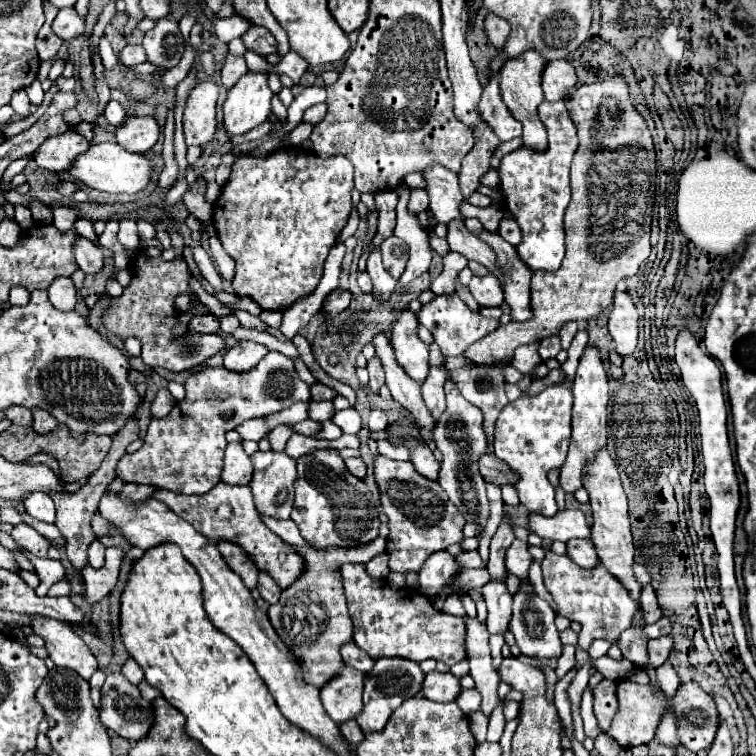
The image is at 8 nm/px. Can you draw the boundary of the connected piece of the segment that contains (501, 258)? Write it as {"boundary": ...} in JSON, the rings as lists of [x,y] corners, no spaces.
{"boundary":[[[465,219],[465,227],[477,237],[481,237],[483,241],[487,241],[491,249],[497,253],[497,263],[505,277],[503,293],[505,293],[505,303],[511,307],[511,319],[529,321],[533,317],[529,307],[529,301],[531,301],[529,281],[533,271],[529,271],[529,267],[525,267],[521,259],[517,259],[517,247],[509,245],[499,235],[491,235],[489,231],[485,231],[479,219]]]}

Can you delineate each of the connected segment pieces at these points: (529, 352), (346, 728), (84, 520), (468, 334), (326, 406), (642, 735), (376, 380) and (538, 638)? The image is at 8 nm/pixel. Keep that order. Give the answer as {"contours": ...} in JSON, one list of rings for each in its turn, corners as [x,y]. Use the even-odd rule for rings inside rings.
{"contours":[[[[529,343],[529,345],[517,347],[517,351],[515,351],[515,355],[513,355],[513,361],[511,361],[511,365],[513,365],[519,373],[523,373],[523,375],[527,375],[527,377],[531,377],[531,379],[535,379],[535,367],[541,365],[541,363],[543,363],[543,361],[541,361],[541,357],[537,355],[537,343]]],[[[351,719],[349,723],[341,723],[339,729],[343,731],[343,737],[349,739],[349,743],[353,743],[353,745],[357,745],[357,743],[361,743],[361,741],[365,739],[365,735],[363,735],[363,731],[361,731],[361,727],[357,725],[355,719]]],[[[129,419],[129,423],[113,437],[113,447],[109,451],[109,455],[105,457],[105,461],[101,463],[101,467],[89,477],[89,483],[85,487],[81,487],[79,491],[75,493],[53,493],[53,503],[57,507],[57,519],[55,519],[55,525],[59,527],[59,531],[63,533],[63,537],[67,539],[67,547],[65,547],[65,553],[67,553],[67,559],[71,561],[71,565],[81,571],[85,565],[87,565],[87,547],[89,543],[95,539],[93,535],[93,529],[91,529],[91,517],[93,513],[97,513],[97,503],[101,499],[101,495],[105,493],[107,485],[113,481],[115,477],[115,467],[119,463],[119,459],[125,455],[125,449],[131,441],[135,441],[139,437],[139,427],[137,427],[137,419]]],[[[451,295],[451,297],[435,297],[431,303],[423,305],[423,309],[419,313],[419,323],[425,325],[433,333],[443,355],[463,355],[463,351],[469,347],[469,343],[474,343],[493,332],[499,327],[500,320],[486,318],[481,314],[469,311],[467,305],[457,295]]],[[[311,401],[308,408],[309,418],[317,421],[323,422],[331,419],[334,415],[334,407],[332,401]]],[[[621,681],[617,685],[617,699],[619,699],[619,709],[613,717],[611,727],[607,729],[607,735],[611,739],[615,739],[623,749],[631,749],[637,745],[647,745],[653,735],[655,729],[665,713],[665,695],[663,693],[653,693],[651,685],[639,685],[639,683],[631,683],[631,681]]],[[[373,357],[367,363],[367,371],[369,371],[369,389],[371,389],[371,393],[379,393],[379,389],[385,385],[385,371],[381,367],[381,359]]],[[[523,585],[519,587],[519,593],[513,597],[513,619],[509,625],[509,631],[513,631],[517,645],[521,649],[523,655],[527,657],[535,657],[535,659],[547,659],[547,657],[561,657],[563,645],[559,641],[559,631],[555,629],[555,613],[549,607],[547,601],[543,601],[531,585]]]]}

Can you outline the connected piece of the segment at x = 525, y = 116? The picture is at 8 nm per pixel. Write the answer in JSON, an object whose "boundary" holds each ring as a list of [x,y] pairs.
{"boundary":[[[525,51],[517,59],[509,59],[501,69],[503,101],[511,109],[513,117],[523,123],[523,141],[525,141],[525,145],[527,147],[537,147],[539,151],[543,151],[547,147],[545,125],[541,123],[541,119],[537,115],[537,107],[545,99],[543,91],[541,91],[541,73],[543,73],[545,65],[547,65],[547,59],[541,57],[539,51]]]}

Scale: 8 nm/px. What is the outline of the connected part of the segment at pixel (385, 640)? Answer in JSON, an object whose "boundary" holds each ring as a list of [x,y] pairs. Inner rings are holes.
{"boundary":[[[343,565],[341,575],[353,619],[353,641],[373,659],[399,655],[415,663],[425,659],[437,659],[447,665],[465,661],[465,621],[461,617],[435,611],[419,591],[393,591],[387,581],[371,579],[365,565]]]}

